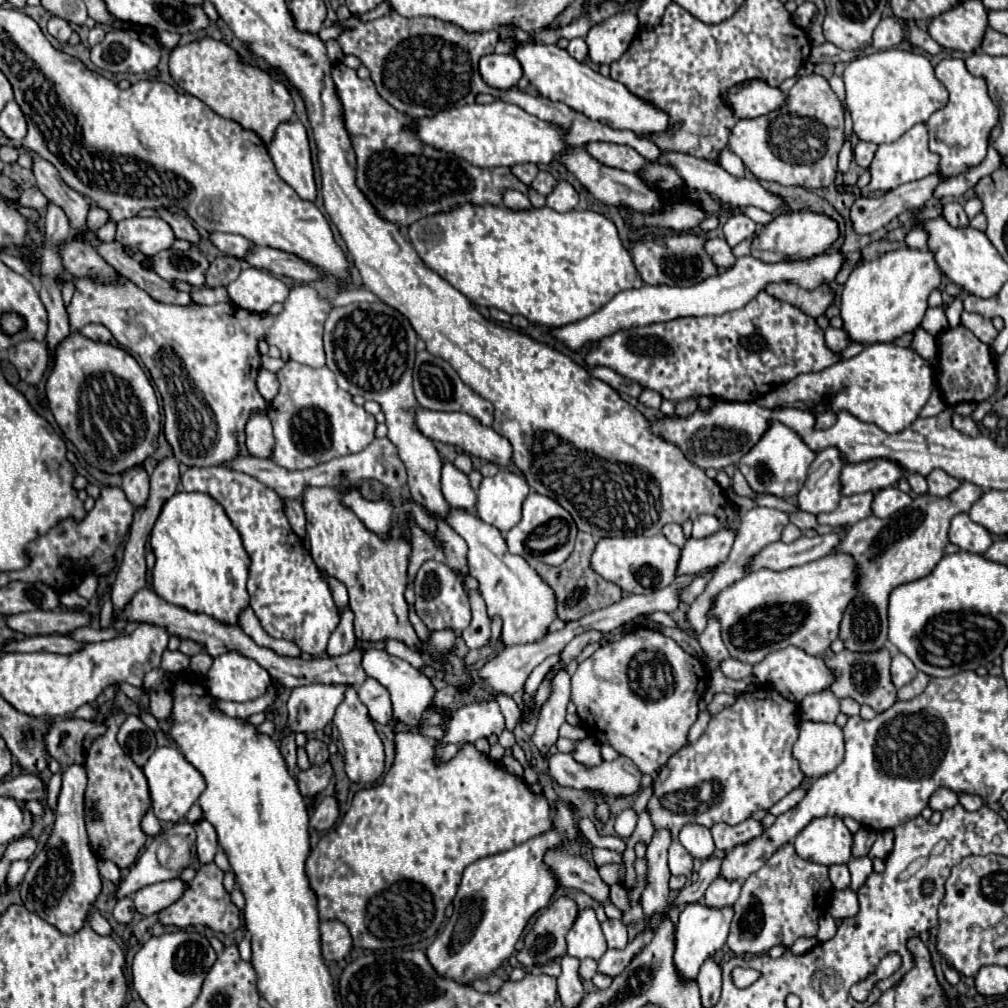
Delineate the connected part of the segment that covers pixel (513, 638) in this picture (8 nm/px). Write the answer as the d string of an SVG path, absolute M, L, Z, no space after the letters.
M451 510L447 524L451 524L451 528L469 544L469 574L479 582L479 592L487 604L489 616L499 614L503 620L503 644L527 644L547 636L547 628L557 616L555 594L539 578L539 574L521 556L507 550L507 544L497 528L485 524L477 516L463 510Z

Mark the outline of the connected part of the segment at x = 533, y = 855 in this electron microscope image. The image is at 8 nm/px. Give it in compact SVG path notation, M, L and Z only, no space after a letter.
M559 802L553 812L553 830L531 838L507 852L485 856L469 864L463 872L463 882L453 900L455 912L443 932L425 950L429 964L443 978L451 978L461 986L469 986L479 978L495 972L515 950L515 942L523 934L527 920L545 908L557 888L557 880L543 864L543 854L559 846L565 838L577 838L573 810Z

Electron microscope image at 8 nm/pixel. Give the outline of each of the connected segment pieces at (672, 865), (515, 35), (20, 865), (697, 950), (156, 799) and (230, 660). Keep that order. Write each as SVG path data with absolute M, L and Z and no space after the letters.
M673 840L669 848L669 870L673 876L691 876L693 872L693 856L679 844L679 840Z
M507 24L505 30L499 34L499 40L505 38L515 42L513 56L521 62L523 74L527 76L529 84L539 92L539 96L549 98L553 102L563 102L569 108L575 108L575 112L583 112L587 118L599 120L601 124L607 124L615 130L665 132L669 128L667 126L669 116L663 110L637 98L621 82L601 76L599 72L591 70L585 62L577 62L575 58L569 56L567 50L559 48L557 44L539 44L537 40L533 40L533 34L523 32L513 24Z
M17 860L11 864L9 868L9 874L7 874L7 884L9 886L17 886L23 878L25 878L25 872L29 870L29 862L27 860Z
M695 902L695 904L687 904L683 908L683 912L679 914L679 922L677 922L677 948L675 948L675 966L677 972L683 978L695 980L699 974L701 964L715 956L715 952L727 942L727 934L729 934L729 924L731 924L731 916L733 916L733 906L731 908L707 908L707 904L703 902Z
M175 746L157 748L149 756L147 764L143 766L143 772L145 772L147 782L149 782L149 792L151 792L151 800L153 800L153 812L155 812L155 816L159 820L181 822L185 818L185 814L189 812L189 808L193 806L193 802L205 790L205 780L201 776L201 772L193 764L189 764L185 760L185 756Z
M237 652L221 654L213 660L205 676L205 686L217 700L247 702L265 694L271 676L255 660Z

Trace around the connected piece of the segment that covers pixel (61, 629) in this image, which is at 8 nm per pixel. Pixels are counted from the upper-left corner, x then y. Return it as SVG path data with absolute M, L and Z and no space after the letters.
M33 610L15 616L3 616L7 626L15 632L37 636L37 634L69 634L79 626L89 624L89 616L81 612L65 612L65 610Z

